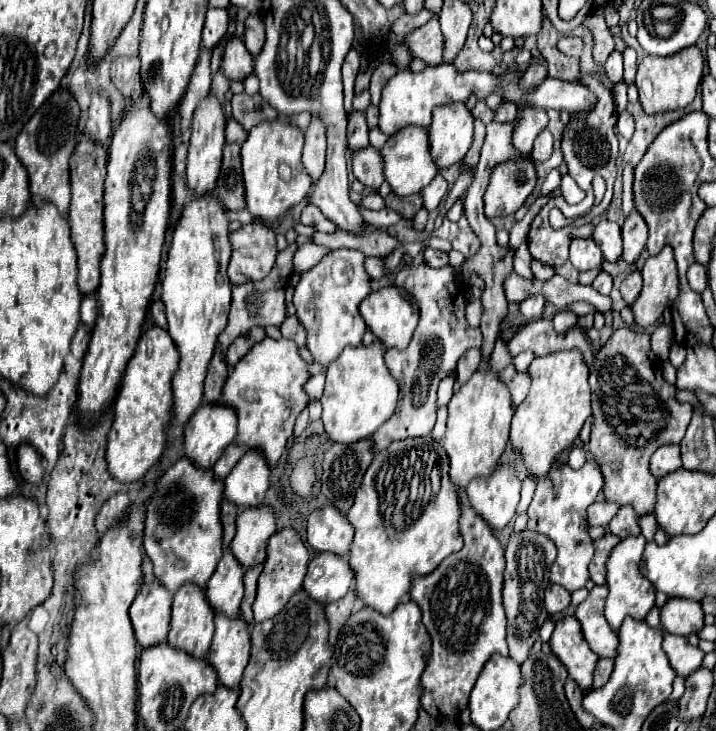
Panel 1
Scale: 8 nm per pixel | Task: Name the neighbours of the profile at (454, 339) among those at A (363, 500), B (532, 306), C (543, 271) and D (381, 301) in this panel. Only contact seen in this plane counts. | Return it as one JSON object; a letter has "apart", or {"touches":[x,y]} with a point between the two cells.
{"A":{"touches":[401,439]},"B":"apart","C":"apart","D":{"touches":[417,321]}}

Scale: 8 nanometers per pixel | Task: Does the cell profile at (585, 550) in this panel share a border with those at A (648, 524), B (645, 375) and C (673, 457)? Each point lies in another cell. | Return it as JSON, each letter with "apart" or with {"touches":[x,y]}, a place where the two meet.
{"A":"apart","B":{"touches":[600,473]},"C":"apart"}

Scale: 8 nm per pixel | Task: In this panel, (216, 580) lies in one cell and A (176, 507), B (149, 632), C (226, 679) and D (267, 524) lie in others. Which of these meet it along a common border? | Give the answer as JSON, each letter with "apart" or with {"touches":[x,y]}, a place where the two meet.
{"A":{"touches":[215,569]},"B":"apart","C":{"touches":[227,617]},"D":{"touches":[236,559]}}

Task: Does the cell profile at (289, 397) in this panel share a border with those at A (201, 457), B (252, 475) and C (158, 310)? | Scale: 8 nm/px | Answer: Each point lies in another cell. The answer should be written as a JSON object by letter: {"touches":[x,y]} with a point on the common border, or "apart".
{"A":{"touches":[236,418]},"B":{"touches":[262,455]},"C":"apart"}

